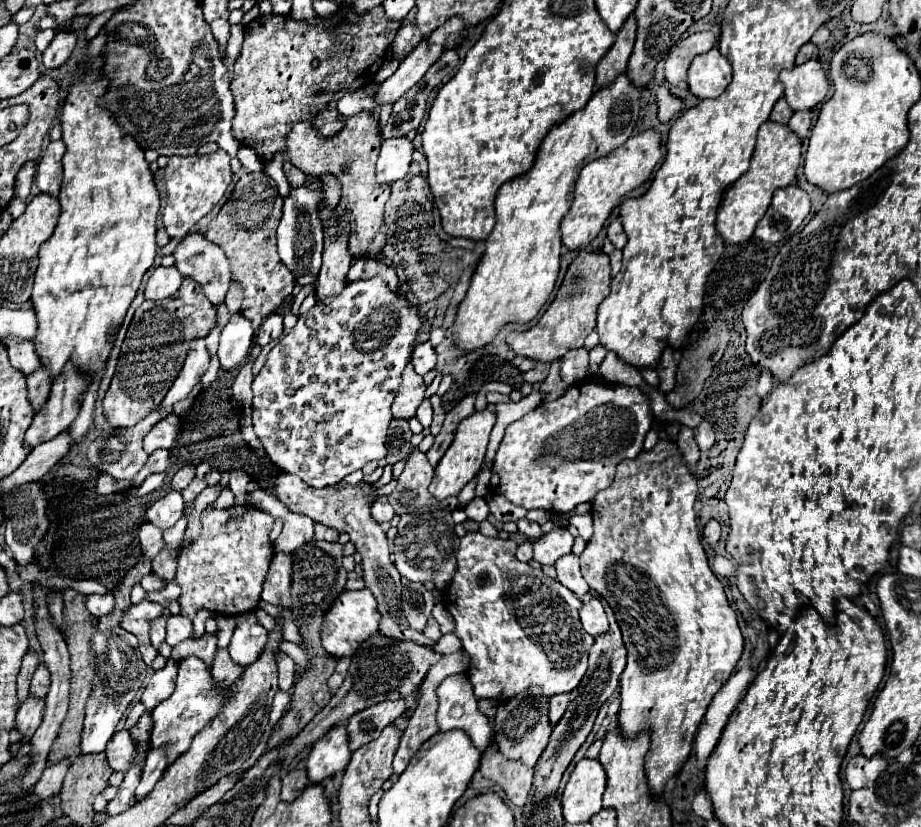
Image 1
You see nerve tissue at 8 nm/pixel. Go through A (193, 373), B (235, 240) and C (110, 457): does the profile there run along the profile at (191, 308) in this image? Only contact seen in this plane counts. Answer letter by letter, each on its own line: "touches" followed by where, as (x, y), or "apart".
A: touches (179, 371)
B: apart
C: touches (131, 425)

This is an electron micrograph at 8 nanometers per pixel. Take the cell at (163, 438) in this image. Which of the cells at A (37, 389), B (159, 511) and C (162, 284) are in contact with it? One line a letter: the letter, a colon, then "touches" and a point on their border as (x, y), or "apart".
A: apart
B: apart
C: apart

